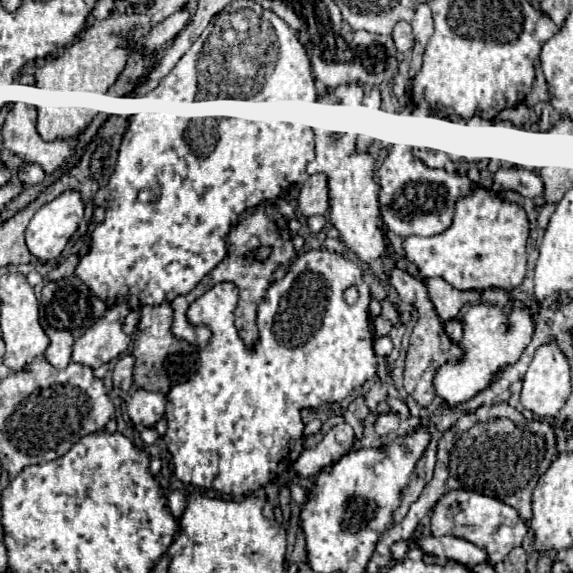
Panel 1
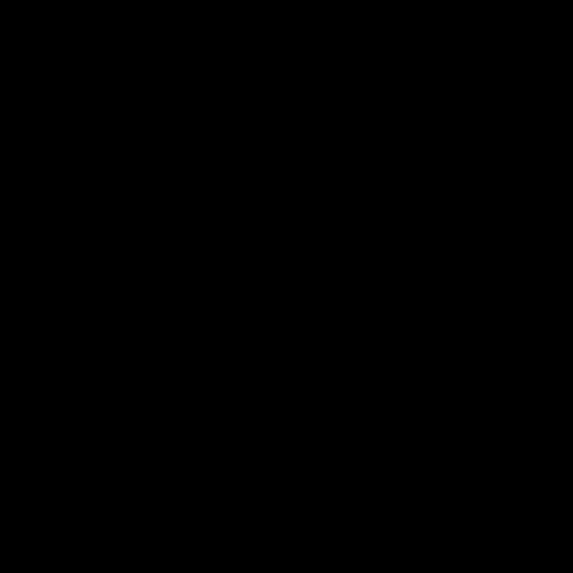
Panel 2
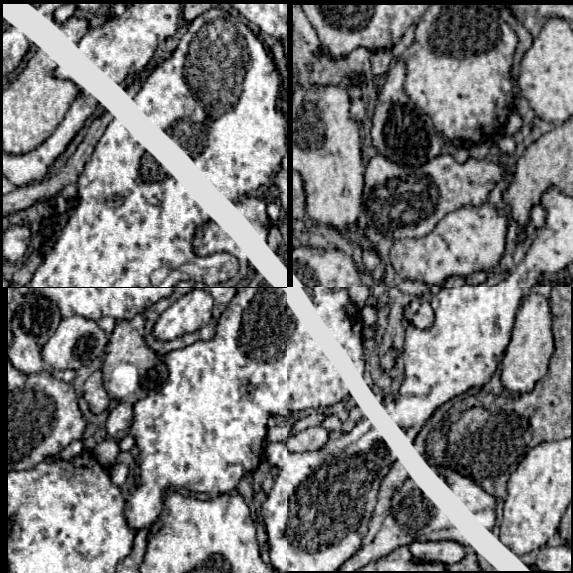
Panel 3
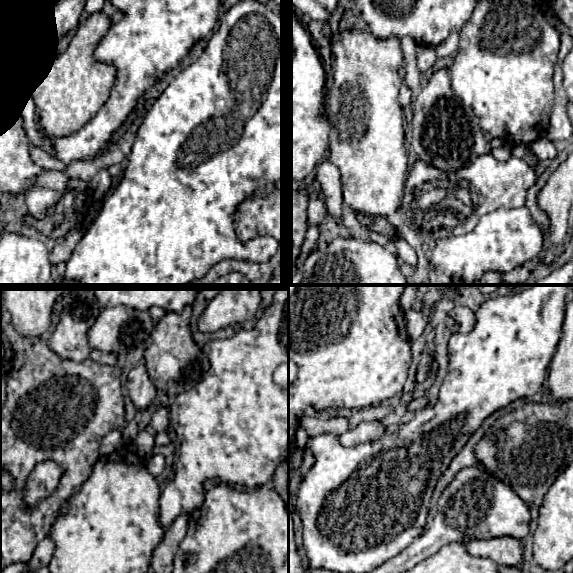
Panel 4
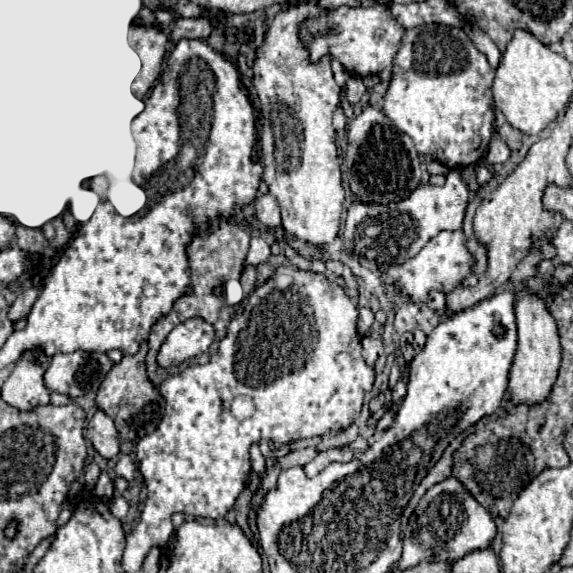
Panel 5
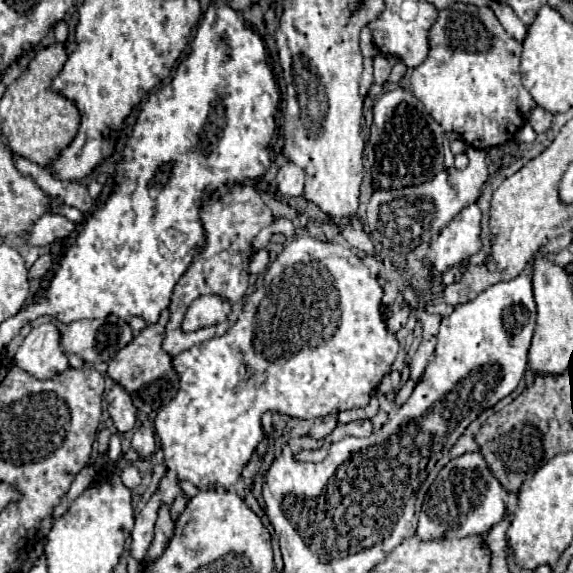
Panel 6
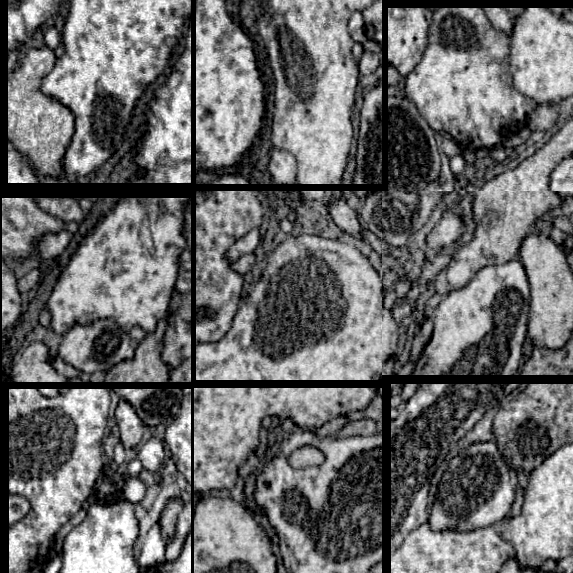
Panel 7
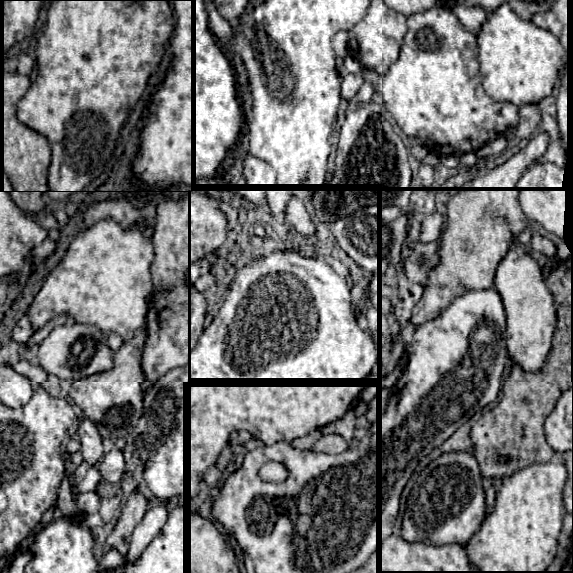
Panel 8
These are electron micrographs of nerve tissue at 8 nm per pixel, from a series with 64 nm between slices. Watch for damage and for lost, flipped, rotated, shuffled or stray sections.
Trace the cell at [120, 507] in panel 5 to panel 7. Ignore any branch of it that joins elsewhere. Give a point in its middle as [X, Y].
[133, 491]

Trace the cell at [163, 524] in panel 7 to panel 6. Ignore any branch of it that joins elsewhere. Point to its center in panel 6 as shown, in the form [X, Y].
[164, 529]

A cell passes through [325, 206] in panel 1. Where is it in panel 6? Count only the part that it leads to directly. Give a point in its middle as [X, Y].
[290, 177]

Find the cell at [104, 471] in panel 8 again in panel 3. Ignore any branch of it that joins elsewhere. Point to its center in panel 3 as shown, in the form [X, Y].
[120, 420]

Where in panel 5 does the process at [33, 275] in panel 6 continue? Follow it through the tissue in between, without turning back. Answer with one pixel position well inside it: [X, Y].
[23, 306]

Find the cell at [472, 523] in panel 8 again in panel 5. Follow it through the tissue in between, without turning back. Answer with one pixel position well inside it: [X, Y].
[448, 523]

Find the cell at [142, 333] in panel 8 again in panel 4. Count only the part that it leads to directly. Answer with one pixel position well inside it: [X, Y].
[172, 335]

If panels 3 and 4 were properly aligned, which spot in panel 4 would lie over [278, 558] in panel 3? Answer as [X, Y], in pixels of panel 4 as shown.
[316, 548]

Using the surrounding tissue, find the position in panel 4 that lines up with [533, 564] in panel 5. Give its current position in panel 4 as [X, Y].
[563, 552]

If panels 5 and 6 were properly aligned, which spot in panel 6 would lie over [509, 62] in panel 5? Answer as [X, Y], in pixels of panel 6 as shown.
[537, 42]

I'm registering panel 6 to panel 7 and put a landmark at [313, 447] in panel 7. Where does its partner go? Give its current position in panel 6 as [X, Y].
[311, 445]

